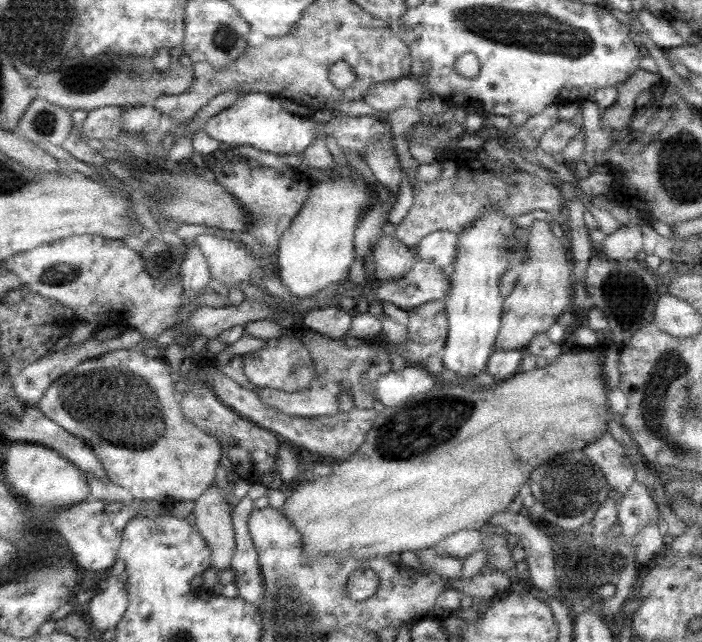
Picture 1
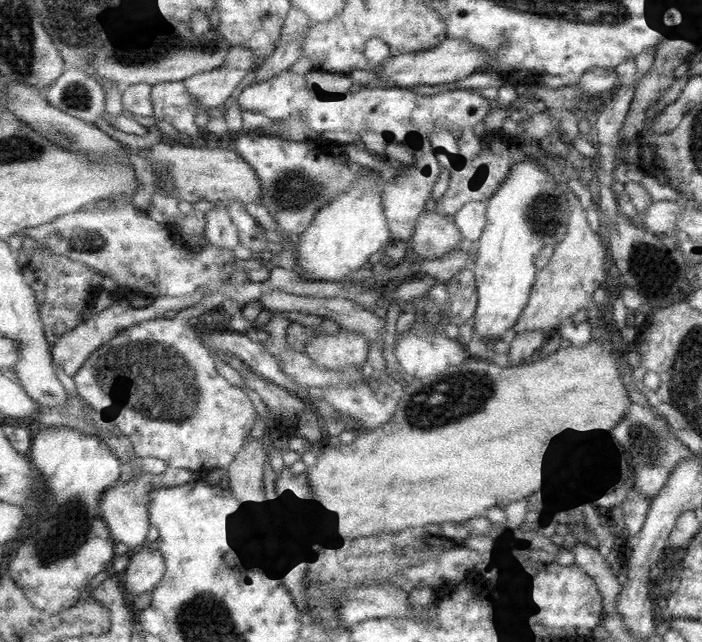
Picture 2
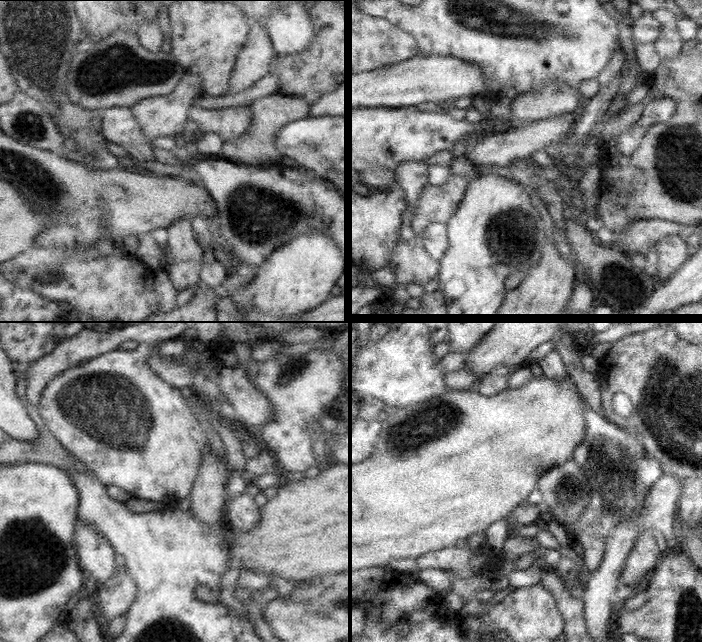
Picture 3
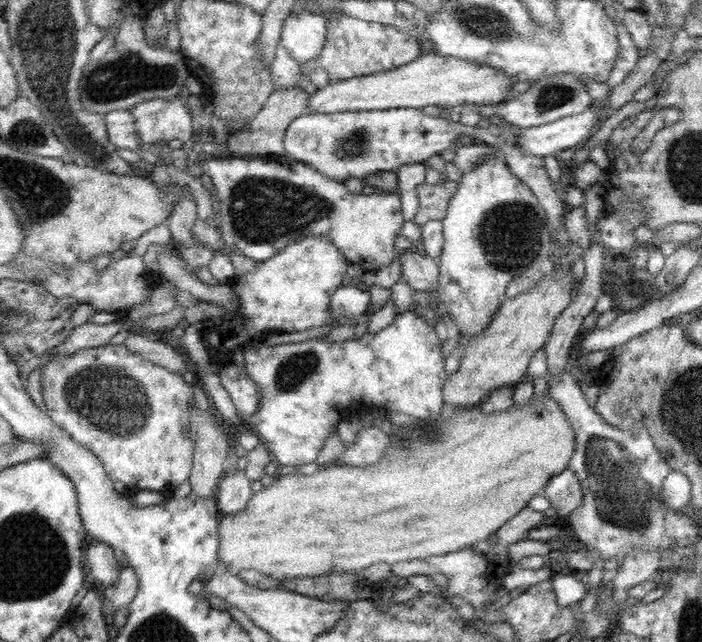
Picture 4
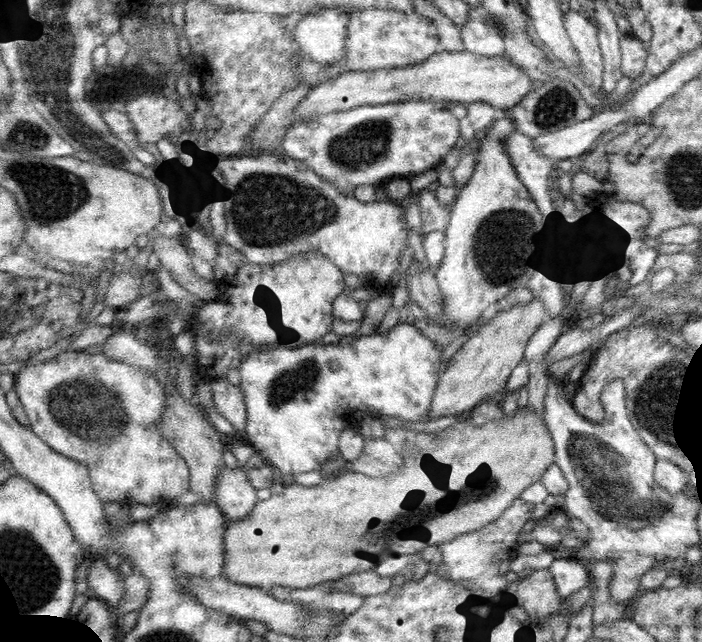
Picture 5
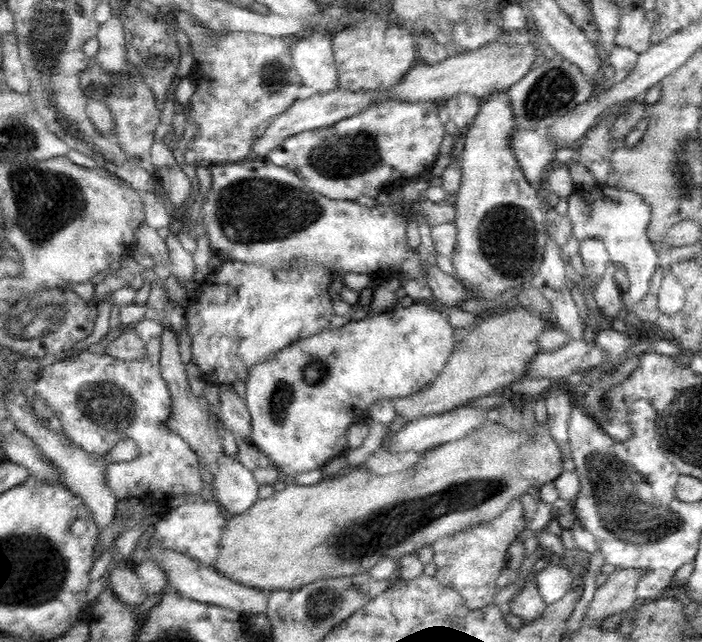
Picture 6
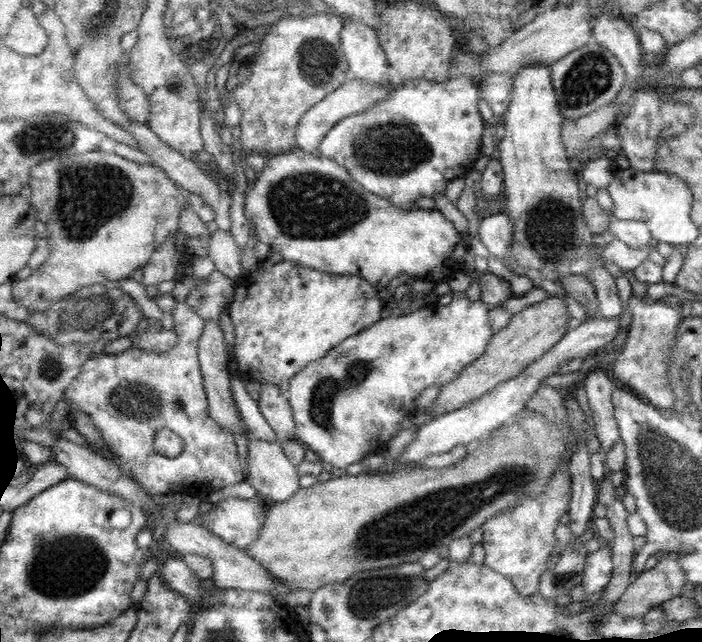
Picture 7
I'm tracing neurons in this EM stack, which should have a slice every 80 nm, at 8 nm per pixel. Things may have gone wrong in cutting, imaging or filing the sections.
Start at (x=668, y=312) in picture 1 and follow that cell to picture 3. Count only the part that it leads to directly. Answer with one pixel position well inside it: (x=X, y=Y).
(x=696, y=327)

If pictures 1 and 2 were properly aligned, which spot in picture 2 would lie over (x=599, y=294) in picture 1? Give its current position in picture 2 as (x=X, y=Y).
(x=628, y=270)

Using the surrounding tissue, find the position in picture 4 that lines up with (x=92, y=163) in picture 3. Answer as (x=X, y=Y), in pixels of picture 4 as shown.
(x=95, y=168)

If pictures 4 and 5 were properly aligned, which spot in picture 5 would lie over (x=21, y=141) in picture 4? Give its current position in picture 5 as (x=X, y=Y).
(x=28, y=140)

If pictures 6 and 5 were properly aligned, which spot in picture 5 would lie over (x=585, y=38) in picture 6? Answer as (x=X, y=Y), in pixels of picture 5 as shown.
(x=587, y=61)

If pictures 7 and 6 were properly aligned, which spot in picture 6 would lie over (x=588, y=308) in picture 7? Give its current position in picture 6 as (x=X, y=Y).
(x=548, y=332)

